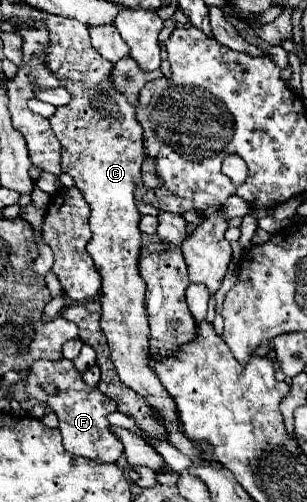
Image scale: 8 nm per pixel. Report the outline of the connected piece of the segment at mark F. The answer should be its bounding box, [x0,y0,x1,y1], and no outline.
[26,359,122,463]

